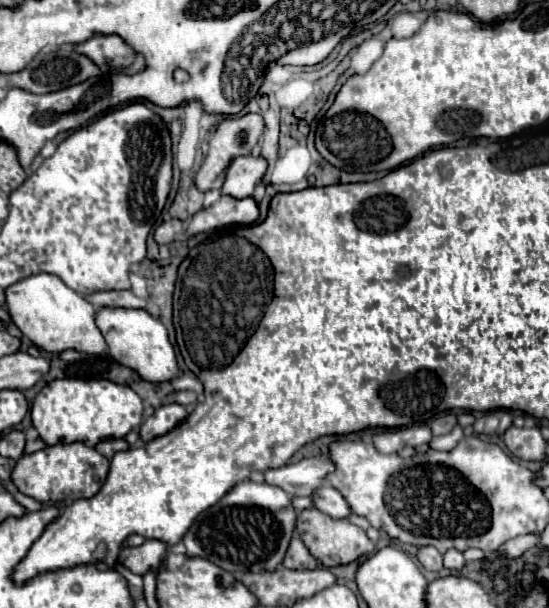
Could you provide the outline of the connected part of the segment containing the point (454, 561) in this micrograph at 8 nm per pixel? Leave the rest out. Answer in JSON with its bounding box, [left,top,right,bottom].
[444,548,464,568]

